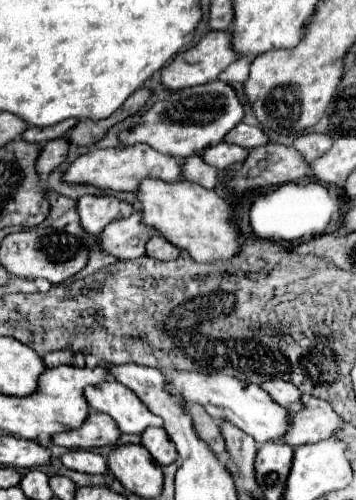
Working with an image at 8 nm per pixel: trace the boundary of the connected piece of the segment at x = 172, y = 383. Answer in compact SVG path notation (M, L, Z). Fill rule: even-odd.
M166 373L168 389L172 393L180 393L190 403L200 403L212 417L226 419L238 425L244 433L254 437L258 445L268 441L280 441L292 427L290 411L278 405L260 385L240 381L236 377L226 375L202 375L202 373Z

